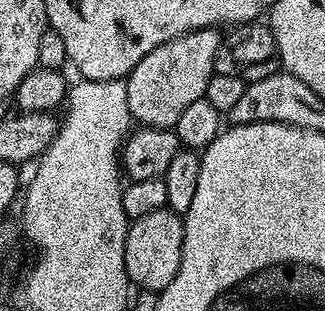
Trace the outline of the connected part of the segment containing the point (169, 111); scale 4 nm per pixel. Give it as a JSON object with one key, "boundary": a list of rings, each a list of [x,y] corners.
{"boundary":[[[205,27],[184,33],[164,45],[156,45],[156,49],[152,49],[152,53],[148,53],[125,78],[131,120],[143,127],[173,129],[184,108],[204,98],[208,81],[215,75],[214,58],[223,38],[221,30]]]}

